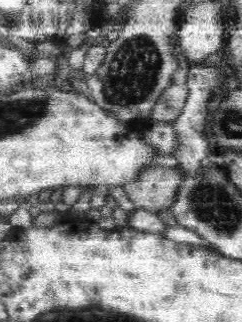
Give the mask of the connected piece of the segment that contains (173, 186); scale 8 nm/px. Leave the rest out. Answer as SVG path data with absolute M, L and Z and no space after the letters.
M161 166L149 168L144 176L123 185L123 190L137 209L150 212L171 209L177 201L187 175L180 169L165 169Z

